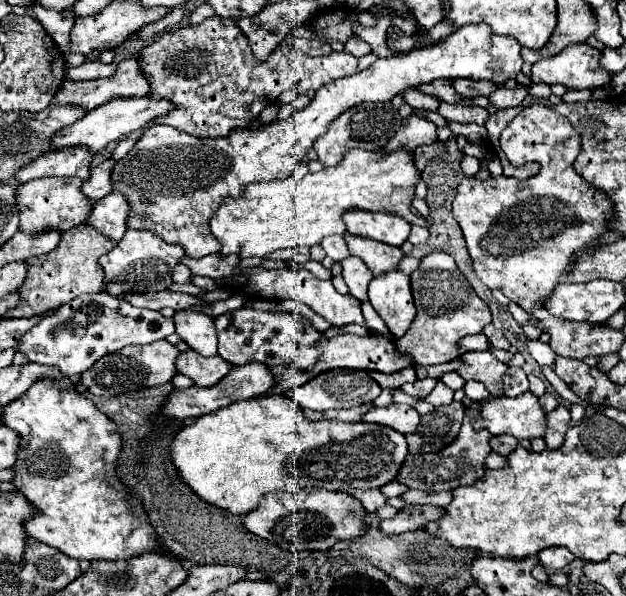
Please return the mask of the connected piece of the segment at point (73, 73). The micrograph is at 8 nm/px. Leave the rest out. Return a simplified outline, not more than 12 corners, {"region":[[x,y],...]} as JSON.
{"region":[[98,61],[66,69],[70,81],[114,75],[116,65]]}

